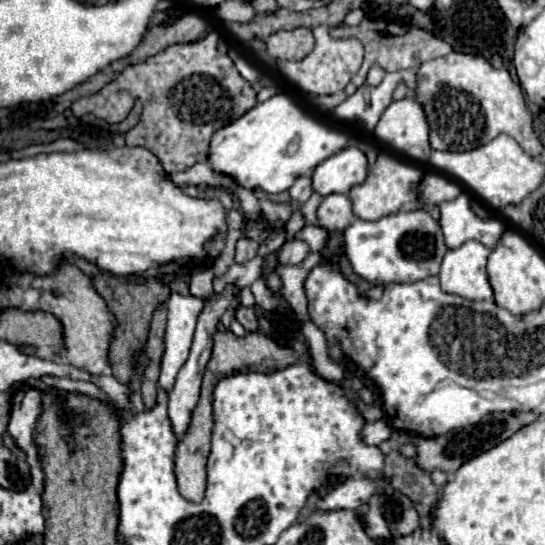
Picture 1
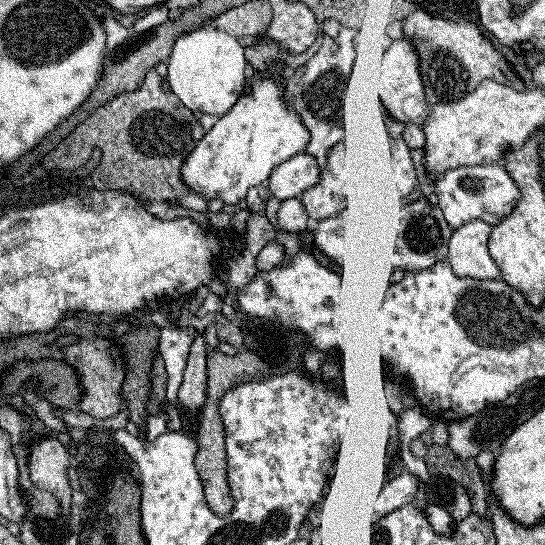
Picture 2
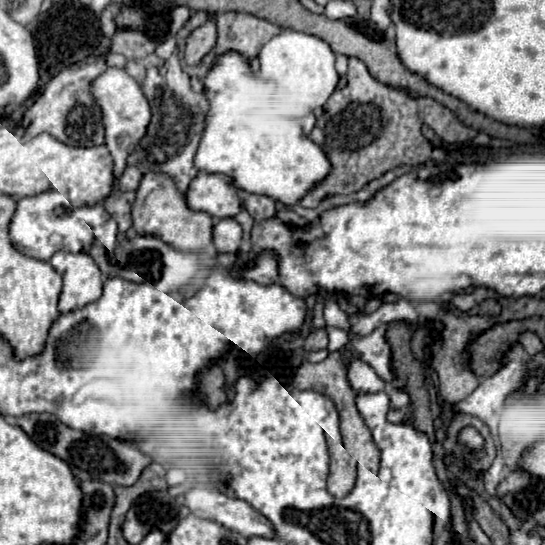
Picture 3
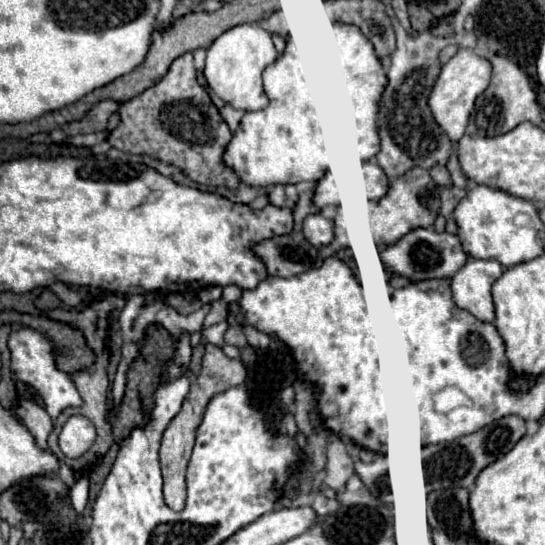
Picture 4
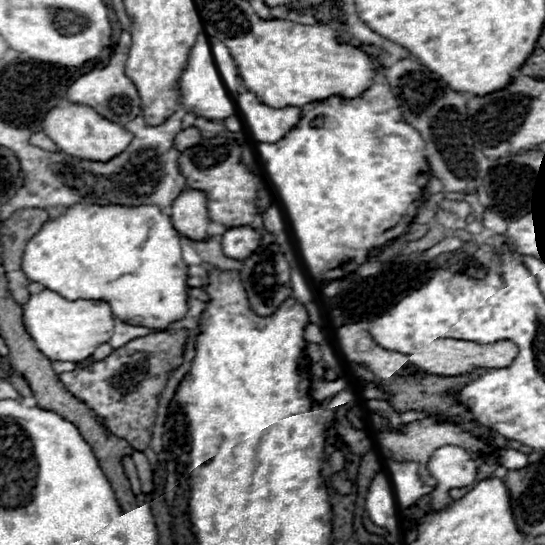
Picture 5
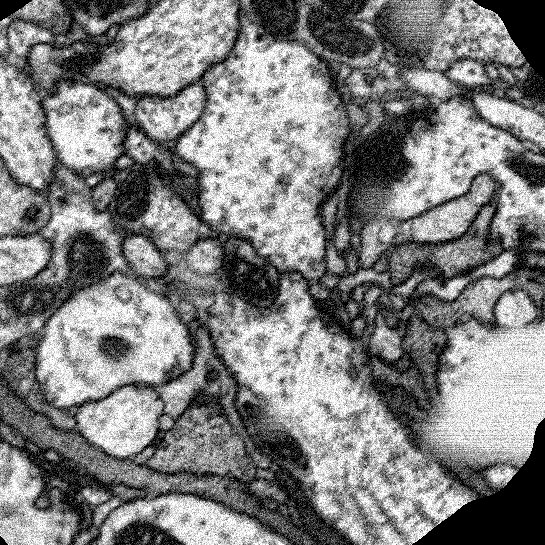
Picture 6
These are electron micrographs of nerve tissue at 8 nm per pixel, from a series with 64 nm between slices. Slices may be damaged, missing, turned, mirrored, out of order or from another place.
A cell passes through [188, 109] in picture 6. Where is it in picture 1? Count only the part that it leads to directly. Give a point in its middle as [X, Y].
[463, 271]

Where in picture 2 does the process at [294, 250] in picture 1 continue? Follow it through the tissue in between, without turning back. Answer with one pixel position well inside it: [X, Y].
[272, 255]

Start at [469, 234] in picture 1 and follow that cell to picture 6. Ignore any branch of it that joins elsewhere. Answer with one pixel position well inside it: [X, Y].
[85, 125]

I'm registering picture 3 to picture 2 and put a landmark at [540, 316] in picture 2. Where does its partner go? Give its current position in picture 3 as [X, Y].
[26, 353]

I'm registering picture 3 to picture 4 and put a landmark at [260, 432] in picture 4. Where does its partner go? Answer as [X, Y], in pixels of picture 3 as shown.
[254, 419]

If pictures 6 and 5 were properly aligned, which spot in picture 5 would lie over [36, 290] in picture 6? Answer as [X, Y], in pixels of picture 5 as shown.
[80, 168]

